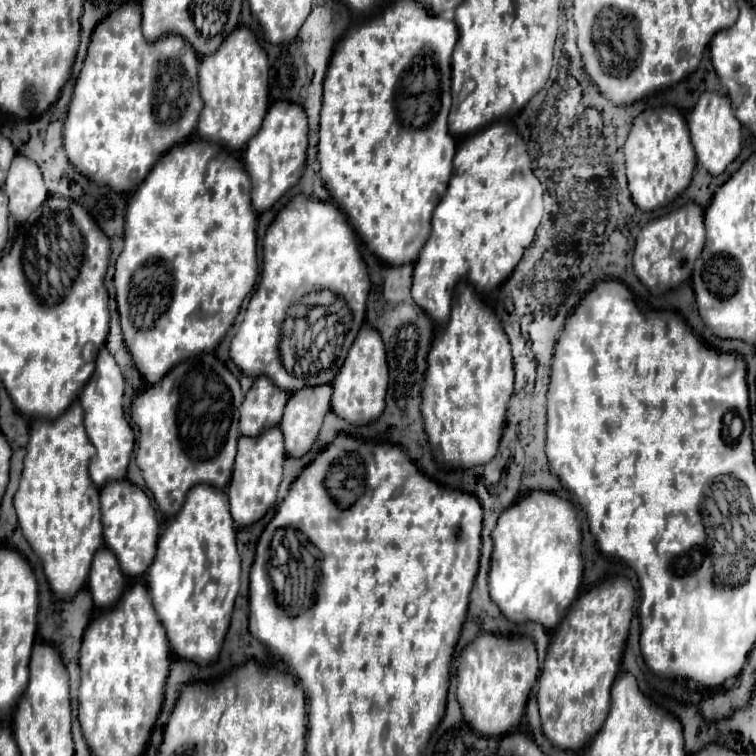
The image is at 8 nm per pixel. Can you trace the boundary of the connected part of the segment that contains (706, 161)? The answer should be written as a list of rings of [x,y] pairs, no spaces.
[[[704,91],[692,111],[686,115],[688,127],[690,127],[690,139],[696,151],[698,163],[712,175],[724,173],[724,169],[734,161],[734,157],[742,149],[742,133],[740,133],[740,121],[732,113],[730,99],[716,91]]]

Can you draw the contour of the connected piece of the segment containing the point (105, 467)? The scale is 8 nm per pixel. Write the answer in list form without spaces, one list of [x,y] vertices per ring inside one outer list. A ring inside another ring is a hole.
[[[102,347],[96,357],[96,369],[94,369],[90,381],[86,383],[86,389],[80,395],[86,433],[88,433],[88,439],[92,441],[92,445],[96,447],[96,457],[90,461],[88,471],[90,471],[92,481],[98,487],[106,485],[108,481],[126,477],[126,467],[128,467],[128,461],[130,461],[130,455],[134,449],[134,433],[122,411],[122,395],[124,395],[124,379],[122,379],[120,367],[116,365],[110,351],[106,347]]]

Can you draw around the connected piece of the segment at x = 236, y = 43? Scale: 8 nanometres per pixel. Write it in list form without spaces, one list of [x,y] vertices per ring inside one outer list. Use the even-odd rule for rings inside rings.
[[[238,25],[218,53],[200,61],[200,95],[204,109],[198,121],[198,137],[220,143],[230,149],[242,149],[258,133],[268,111],[268,57],[254,31]]]

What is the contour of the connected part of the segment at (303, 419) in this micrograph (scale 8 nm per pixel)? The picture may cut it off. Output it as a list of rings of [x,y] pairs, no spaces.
[[[316,385],[302,387],[288,399],[280,429],[284,433],[286,453],[290,457],[302,457],[312,447],[324,415],[330,411],[330,397],[330,385]]]

